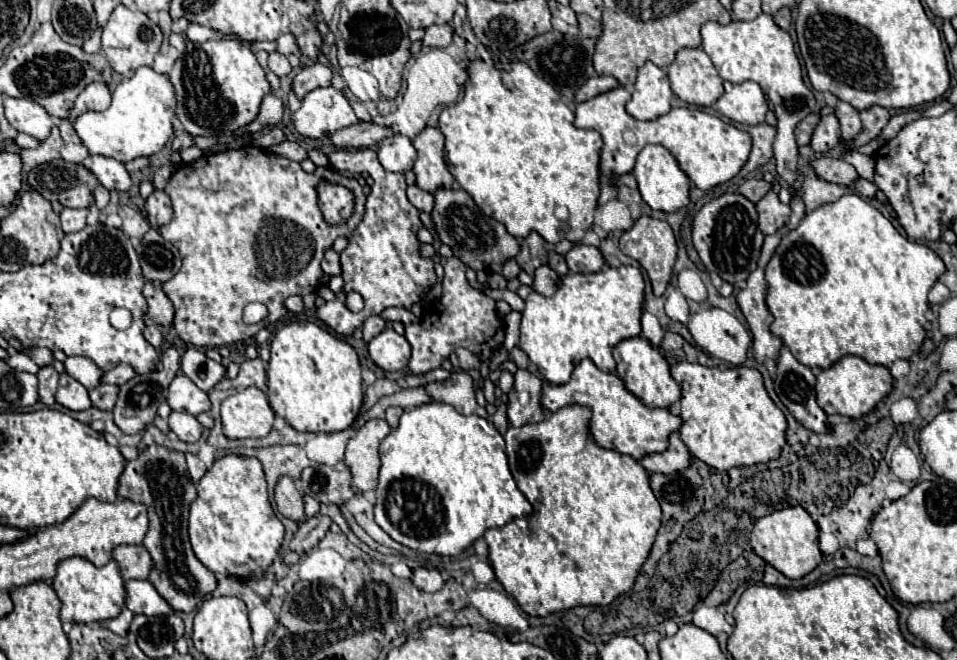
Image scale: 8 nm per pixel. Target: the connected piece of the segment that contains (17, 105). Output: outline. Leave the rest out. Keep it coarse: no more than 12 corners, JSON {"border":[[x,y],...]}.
{"border":[[5,98],[5,118],[19,132],[45,140],[53,118],[27,98]]}

